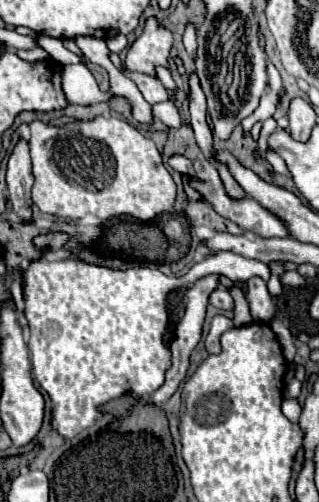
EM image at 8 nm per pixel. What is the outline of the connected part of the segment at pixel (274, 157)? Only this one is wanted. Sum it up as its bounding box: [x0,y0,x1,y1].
[266,149,290,177]

